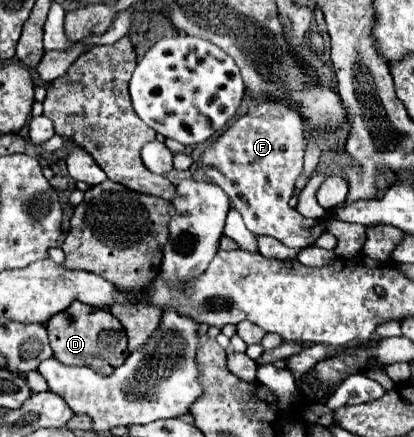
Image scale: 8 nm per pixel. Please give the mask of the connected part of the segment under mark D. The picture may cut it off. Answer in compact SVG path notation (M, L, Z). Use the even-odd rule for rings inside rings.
M75 302L67 310L55 314L47 322L49 344L53 356L65 366L87 366L101 376L109 376L119 364L123 364L127 352L127 336L121 322L105 308L91 308Z

